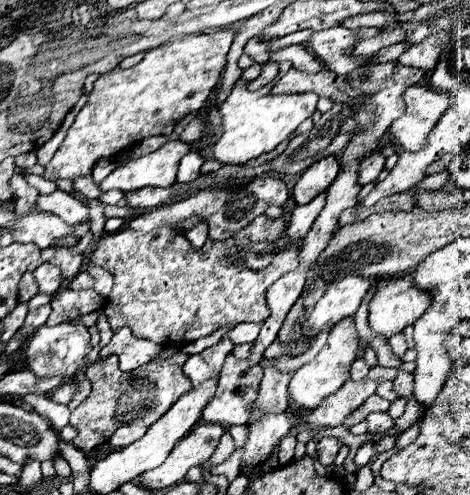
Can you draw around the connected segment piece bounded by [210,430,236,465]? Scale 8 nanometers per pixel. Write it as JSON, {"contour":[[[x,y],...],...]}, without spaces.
{"contour":[[[228,430],[225,431],[225,434],[221,437],[219,444],[210,458],[210,461],[213,465],[218,465],[223,463],[234,451],[236,447],[233,442],[231,435]]]}

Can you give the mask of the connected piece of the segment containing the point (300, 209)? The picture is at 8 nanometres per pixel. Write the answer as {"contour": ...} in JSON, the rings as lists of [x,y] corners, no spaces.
{"contour":[[[321,192],[319,196],[315,196],[309,204],[305,206],[297,206],[293,210],[293,216],[291,216],[291,222],[289,222],[289,228],[287,228],[287,236],[291,240],[301,240],[305,238],[305,234],[309,232],[311,224],[315,222],[315,218],[319,216],[321,208],[325,204],[325,192]]]}

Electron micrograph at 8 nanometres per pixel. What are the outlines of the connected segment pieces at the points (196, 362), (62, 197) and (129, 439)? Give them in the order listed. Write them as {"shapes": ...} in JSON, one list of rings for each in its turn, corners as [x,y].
{"shapes":[[[[221,340],[219,344],[203,350],[201,354],[189,356],[189,360],[183,366],[185,376],[191,380],[193,386],[199,386],[205,380],[217,378],[221,372],[221,366],[225,362],[225,356],[233,350],[231,340]]],[[[57,190],[49,196],[39,196],[37,206],[45,212],[55,212],[63,222],[67,224],[81,224],[83,220],[89,220],[89,208],[79,202],[77,198]]],[[[131,424],[131,426],[121,426],[121,428],[109,438],[109,444],[115,446],[115,448],[123,448],[123,446],[129,446],[129,444],[133,444],[135,440],[139,440],[145,432],[147,432],[147,428],[143,428],[143,426],[135,426],[135,424]]]]}

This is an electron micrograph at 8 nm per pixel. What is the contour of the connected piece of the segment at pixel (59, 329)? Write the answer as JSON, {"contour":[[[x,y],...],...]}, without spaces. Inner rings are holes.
{"contour":[[[59,324],[59,326],[41,326],[37,332],[31,336],[31,340],[25,346],[25,356],[27,356],[27,366],[35,372],[39,378],[51,378],[51,376],[63,376],[63,382],[73,382],[75,372],[83,358],[89,354],[91,344],[89,344],[89,332],[85,326],[75,326],[75,324]]]}

